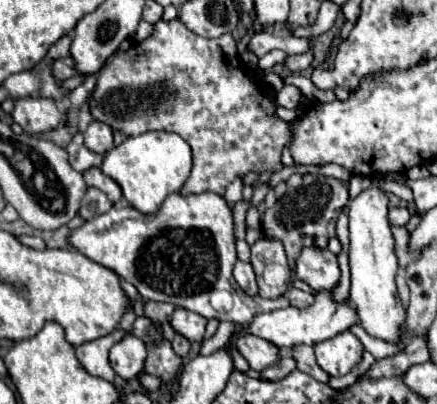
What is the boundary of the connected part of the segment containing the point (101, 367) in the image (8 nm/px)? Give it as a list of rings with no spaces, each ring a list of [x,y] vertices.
[[[113,330],[111,334],[107,334],[103,338],[97,338],[97,340],[75,346],[77,358],[83,364],[83,368],[93,376],[99,376],[99,378],[105,378],[105,380],[113,382],[115,380],[115,370],[111,368],[111,362],[109,362],[109,350],[113,348],[113,344],[117,344],[125,335],[121,330]]]

